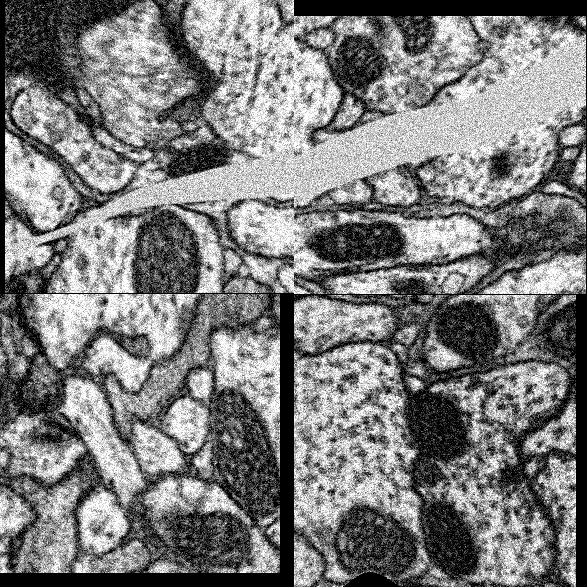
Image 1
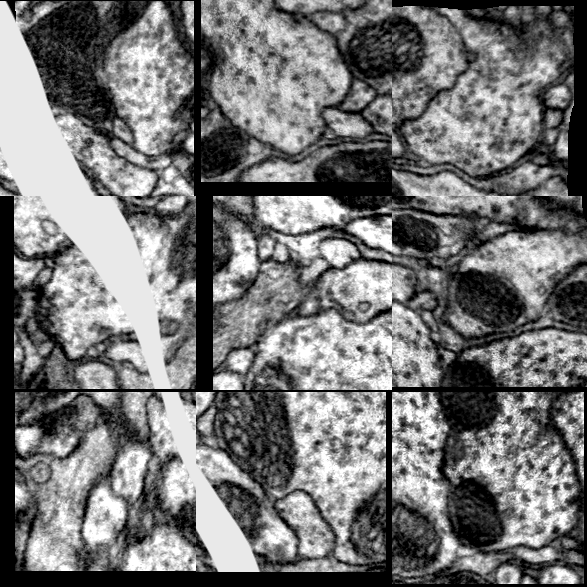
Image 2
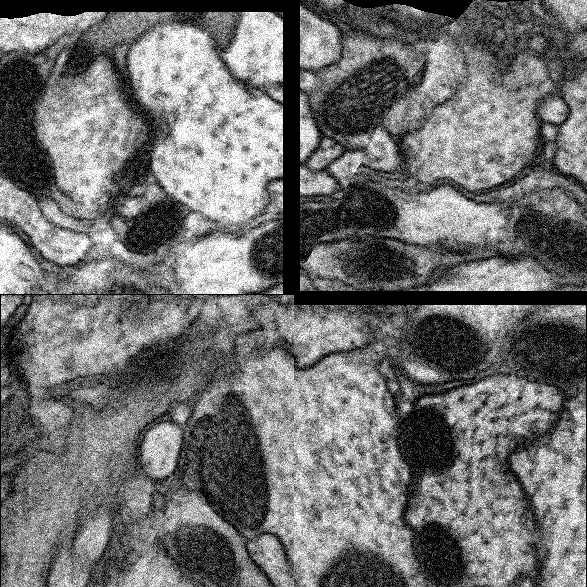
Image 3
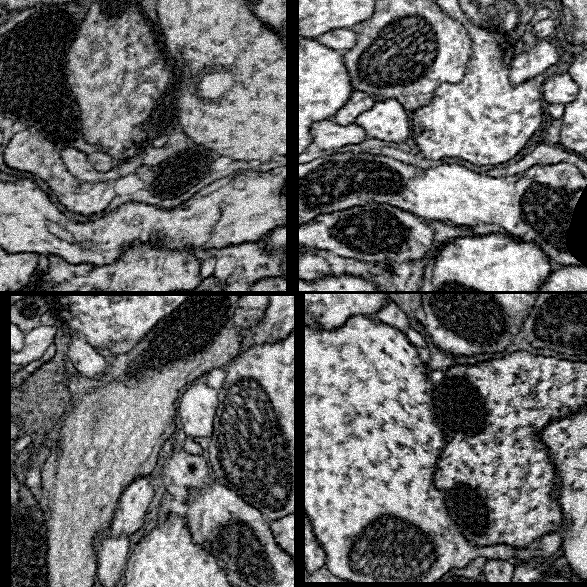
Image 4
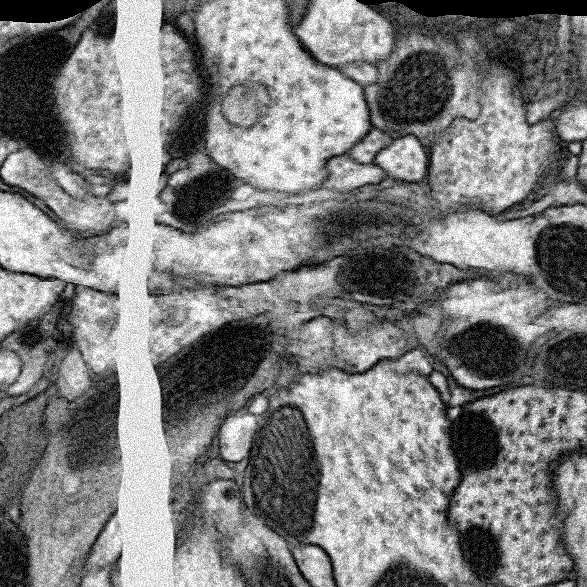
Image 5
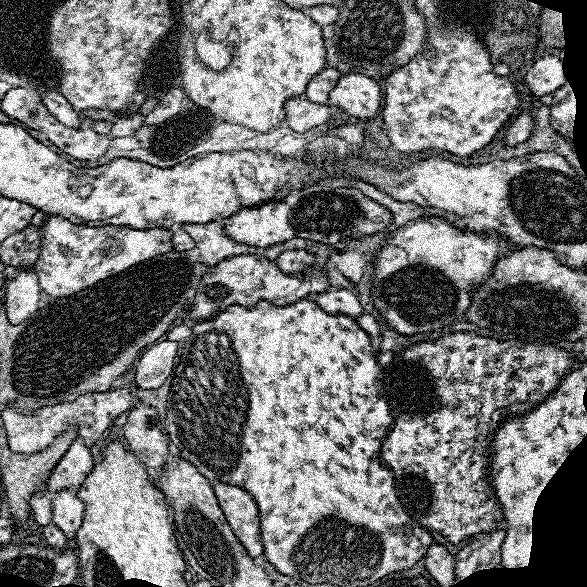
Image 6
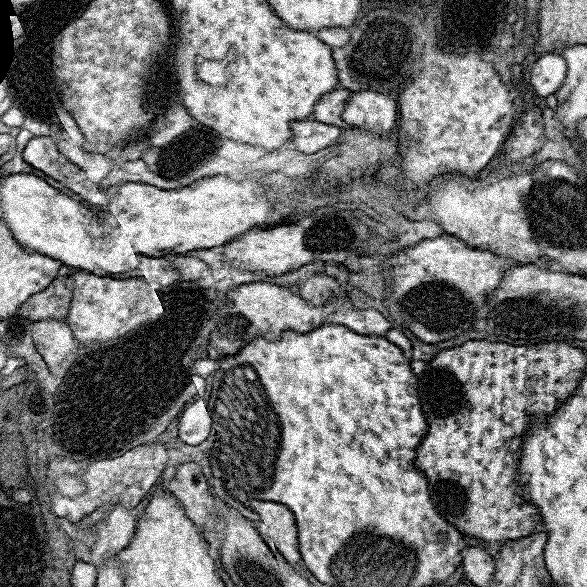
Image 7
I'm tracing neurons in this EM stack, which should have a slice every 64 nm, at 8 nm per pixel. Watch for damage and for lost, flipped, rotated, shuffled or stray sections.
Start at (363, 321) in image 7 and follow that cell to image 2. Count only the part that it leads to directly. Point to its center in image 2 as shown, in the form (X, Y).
(425, 300)

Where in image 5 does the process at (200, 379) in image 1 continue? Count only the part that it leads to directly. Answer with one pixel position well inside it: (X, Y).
(259, 405)

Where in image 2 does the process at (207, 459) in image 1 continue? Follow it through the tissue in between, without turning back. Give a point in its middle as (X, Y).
(205, 423)

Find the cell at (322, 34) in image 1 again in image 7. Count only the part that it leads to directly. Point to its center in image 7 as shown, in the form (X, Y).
(336, 38)

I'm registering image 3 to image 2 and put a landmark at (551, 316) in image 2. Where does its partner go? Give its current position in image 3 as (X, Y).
(515, 362)

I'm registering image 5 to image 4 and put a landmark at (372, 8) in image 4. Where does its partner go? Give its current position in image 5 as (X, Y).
(390, 42)

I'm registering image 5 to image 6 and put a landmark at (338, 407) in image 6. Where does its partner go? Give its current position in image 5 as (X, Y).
(410, 464)

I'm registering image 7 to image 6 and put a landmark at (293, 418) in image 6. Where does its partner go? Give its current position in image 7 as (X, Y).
(328, 437)

